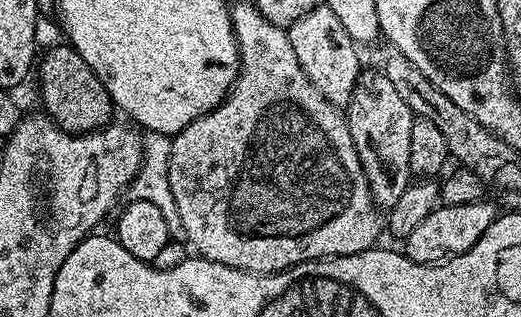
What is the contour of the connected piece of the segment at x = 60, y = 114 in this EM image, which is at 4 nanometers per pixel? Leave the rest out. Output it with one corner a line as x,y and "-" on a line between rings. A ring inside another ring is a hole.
62,42
47,49
45,57
40,57
39,68
40,64
44,111
64,132
95,132
114,119
115,105
111,94
107,94
107,86
103,86
95,70
91,70
91,66
87,66
87,62
83,62
80,54
68,43

